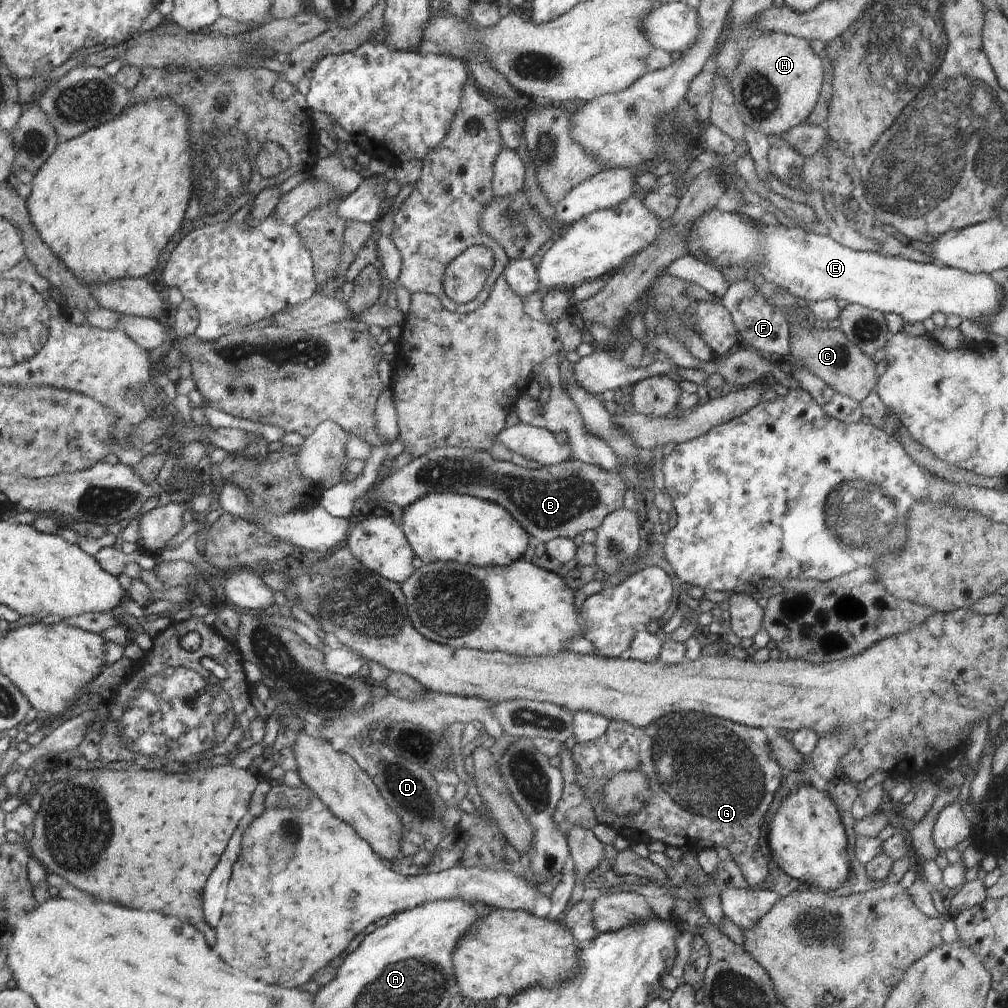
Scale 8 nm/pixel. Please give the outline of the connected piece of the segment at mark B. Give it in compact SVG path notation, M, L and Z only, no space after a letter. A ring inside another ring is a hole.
M447 446L416 457L398 470L389 471L386 477L377 480L366 499L376 498L375 504L389 502L406 509L430 493L470 495L503 506L530 537L546 543L560 536L573 539L586 530L597 530L608 514L623 507L629 485L612 471L574 458L532 470L509 461L499 461L488 450Z

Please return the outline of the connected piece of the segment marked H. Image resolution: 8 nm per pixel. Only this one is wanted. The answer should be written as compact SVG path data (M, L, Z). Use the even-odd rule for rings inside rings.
M767 32L749 41L742 51L740 64L731 79L731 91L740 118L746 127L772 137L780 137L785 132L808 121L809 114L817 105L825 80L820 55L815 54L809 41L786 33Z

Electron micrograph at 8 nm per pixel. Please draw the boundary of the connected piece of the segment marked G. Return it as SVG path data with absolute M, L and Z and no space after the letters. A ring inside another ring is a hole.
M692 711L670 713L665 717L657 719L656 722L649 724L647 727L640 728L624 721L610 721L607 731L597 739L586 741L583 743L576 743L571 749L572 760L574 762L576 774L575 782L579 784L579 787L583 790L583 796L589 800L589 805L595 812L596 820L598 824L605 824L614 830L618 835L622 835L627 838L632 844L648 844L650 840L660 840L666 846L678 846L678 848L684 848L688 851L696 853L699 850L704 849L716 849L718 847L729 848L732 860L738 865L741 870L745 881L752 887L756 888L760 886L764 879L768 876L768 868L766 868L766 858L762 856L762 852L758 850L758 838L760 838L760 827L764 820L764 814L768 812L768 808L774 800L774 794L776 790L780 788L780 785L784 782L784 770L776 762L773 757L772 751L769 750L769 740L766 734L761 728L751 727L748 725L741 725L720 717L712 715L695 713ZM642 771L650 783L651 801L633 817L616 816L607 812L604 805L601 803L601 790L605 782L608 782L615 774L621 772L636 772Z

